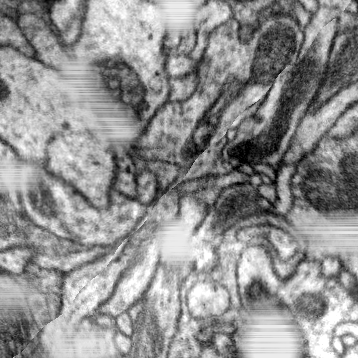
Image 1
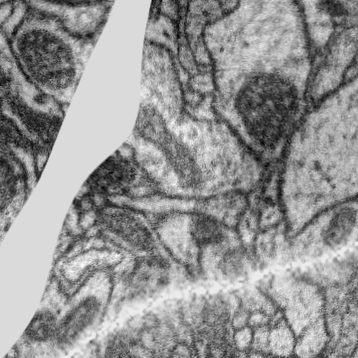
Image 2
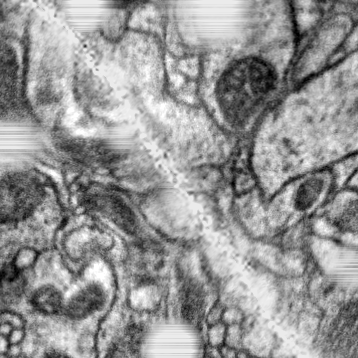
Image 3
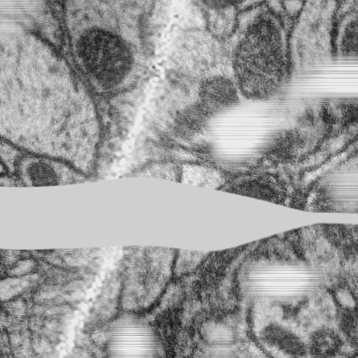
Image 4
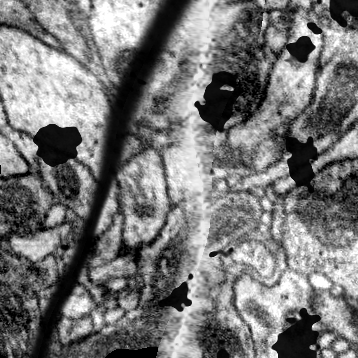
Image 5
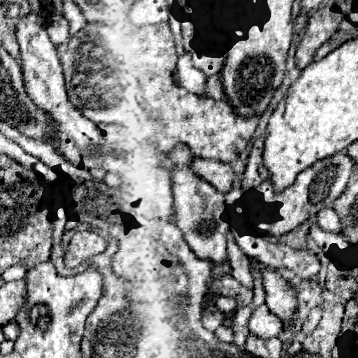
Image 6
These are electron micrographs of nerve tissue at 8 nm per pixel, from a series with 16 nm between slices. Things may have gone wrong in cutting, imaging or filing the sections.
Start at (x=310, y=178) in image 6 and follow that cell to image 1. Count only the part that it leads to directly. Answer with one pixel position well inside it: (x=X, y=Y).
(x=48, y=205)

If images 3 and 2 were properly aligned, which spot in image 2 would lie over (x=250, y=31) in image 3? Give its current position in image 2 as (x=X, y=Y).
(x=261, y=49)

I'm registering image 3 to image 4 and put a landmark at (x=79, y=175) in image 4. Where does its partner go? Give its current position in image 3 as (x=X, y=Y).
(x=277, y=196)

